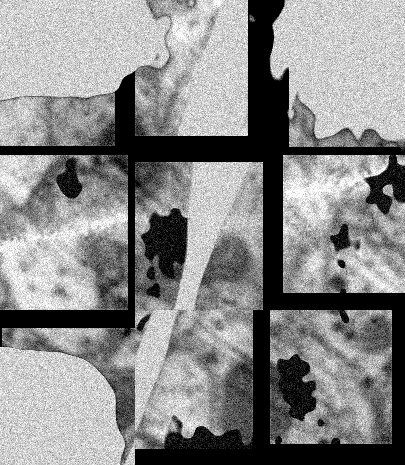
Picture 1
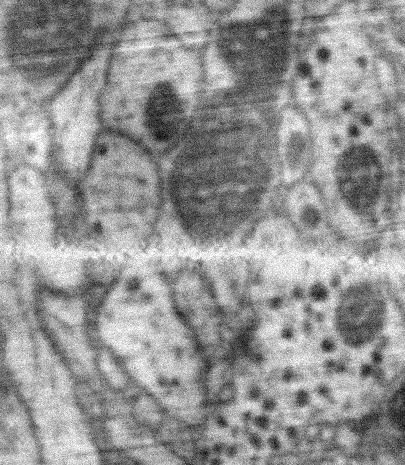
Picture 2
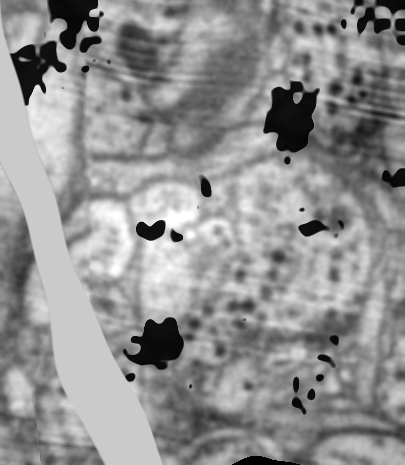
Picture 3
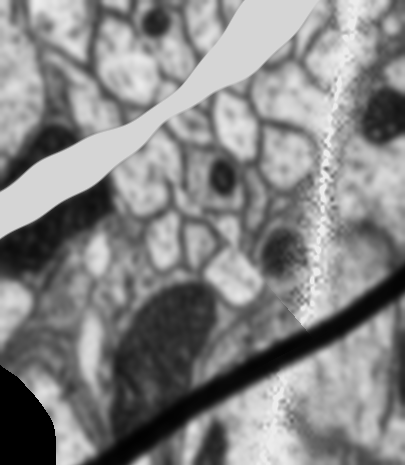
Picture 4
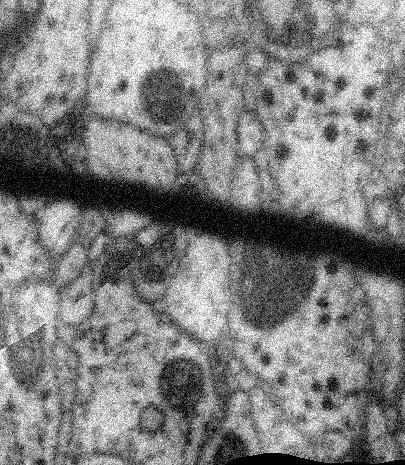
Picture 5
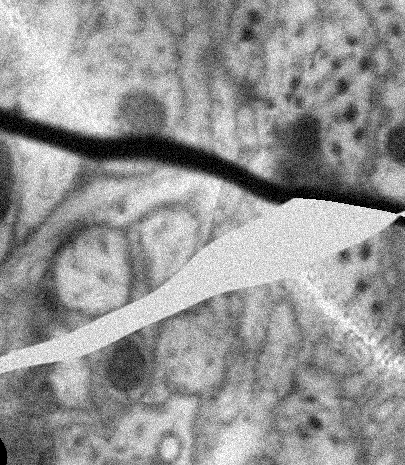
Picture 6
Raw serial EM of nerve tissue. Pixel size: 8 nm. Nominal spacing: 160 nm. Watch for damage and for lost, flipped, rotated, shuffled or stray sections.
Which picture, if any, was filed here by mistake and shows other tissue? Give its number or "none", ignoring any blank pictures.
4

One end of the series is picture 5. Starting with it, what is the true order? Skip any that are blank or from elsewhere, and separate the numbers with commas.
5, 1, 6, 3, 2

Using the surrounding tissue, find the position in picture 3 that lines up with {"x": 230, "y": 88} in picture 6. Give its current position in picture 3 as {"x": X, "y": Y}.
{"x": 258, "y": 20}

